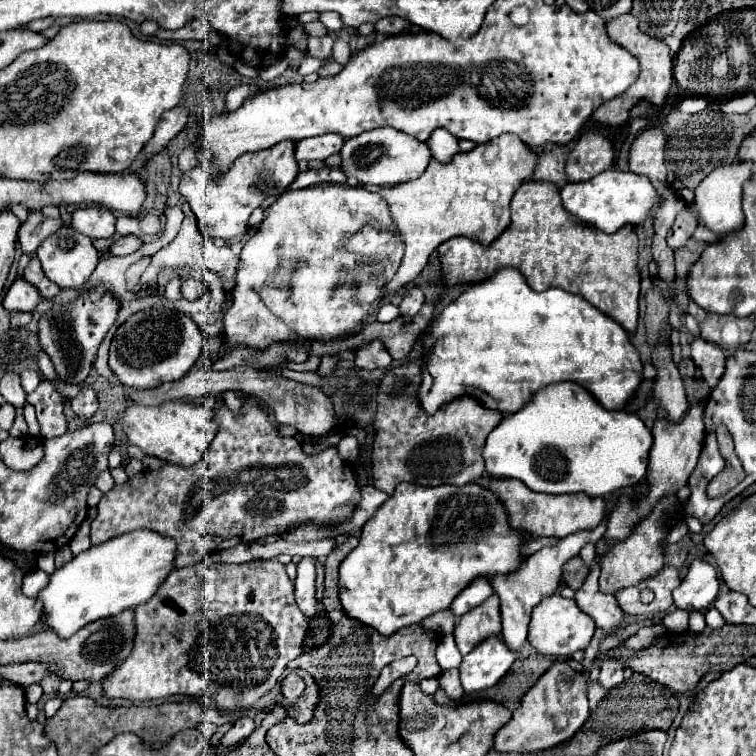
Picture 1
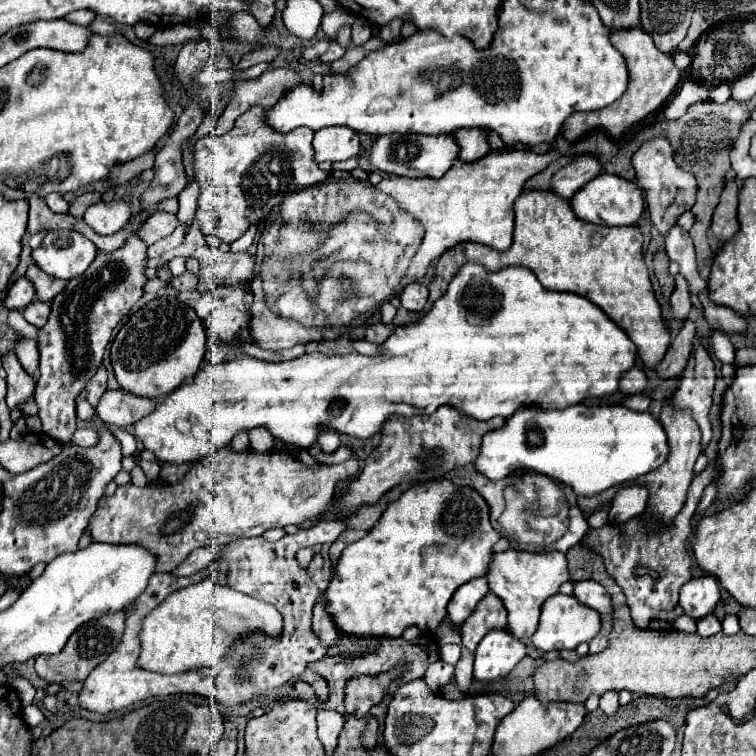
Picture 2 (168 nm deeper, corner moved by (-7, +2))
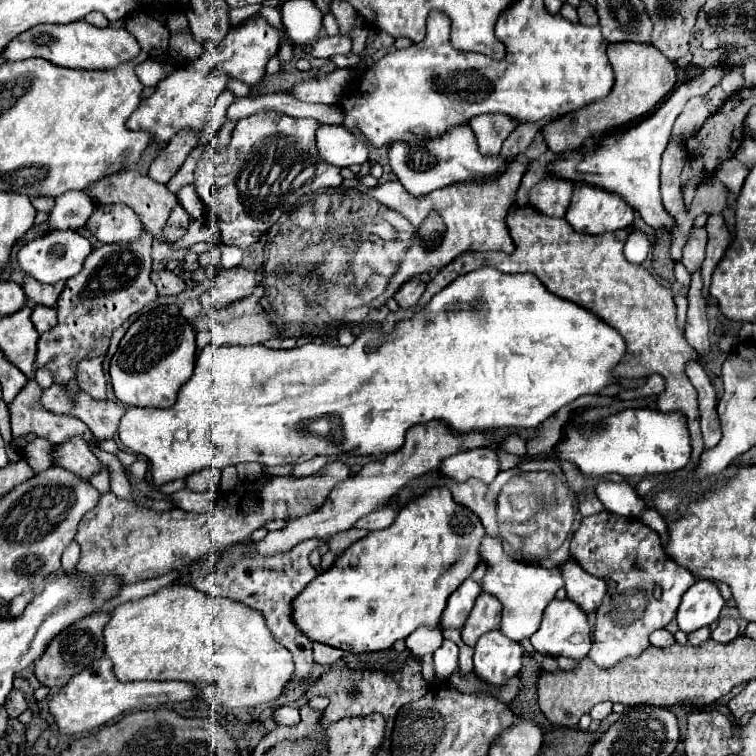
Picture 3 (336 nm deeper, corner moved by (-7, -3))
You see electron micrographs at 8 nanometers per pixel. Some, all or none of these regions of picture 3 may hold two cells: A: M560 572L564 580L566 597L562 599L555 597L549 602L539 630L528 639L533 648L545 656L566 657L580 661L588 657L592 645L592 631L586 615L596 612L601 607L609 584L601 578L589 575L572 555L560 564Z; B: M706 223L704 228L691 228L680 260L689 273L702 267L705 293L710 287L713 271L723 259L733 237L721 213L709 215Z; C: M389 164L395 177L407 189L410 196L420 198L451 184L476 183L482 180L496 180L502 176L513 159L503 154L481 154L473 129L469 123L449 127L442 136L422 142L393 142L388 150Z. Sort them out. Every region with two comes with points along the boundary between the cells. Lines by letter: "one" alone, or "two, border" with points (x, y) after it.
A: two, border (565, 598), (574, 601), (585, 615)
B: two, border (704, 226), (707, 241), (702, 266)
C: one

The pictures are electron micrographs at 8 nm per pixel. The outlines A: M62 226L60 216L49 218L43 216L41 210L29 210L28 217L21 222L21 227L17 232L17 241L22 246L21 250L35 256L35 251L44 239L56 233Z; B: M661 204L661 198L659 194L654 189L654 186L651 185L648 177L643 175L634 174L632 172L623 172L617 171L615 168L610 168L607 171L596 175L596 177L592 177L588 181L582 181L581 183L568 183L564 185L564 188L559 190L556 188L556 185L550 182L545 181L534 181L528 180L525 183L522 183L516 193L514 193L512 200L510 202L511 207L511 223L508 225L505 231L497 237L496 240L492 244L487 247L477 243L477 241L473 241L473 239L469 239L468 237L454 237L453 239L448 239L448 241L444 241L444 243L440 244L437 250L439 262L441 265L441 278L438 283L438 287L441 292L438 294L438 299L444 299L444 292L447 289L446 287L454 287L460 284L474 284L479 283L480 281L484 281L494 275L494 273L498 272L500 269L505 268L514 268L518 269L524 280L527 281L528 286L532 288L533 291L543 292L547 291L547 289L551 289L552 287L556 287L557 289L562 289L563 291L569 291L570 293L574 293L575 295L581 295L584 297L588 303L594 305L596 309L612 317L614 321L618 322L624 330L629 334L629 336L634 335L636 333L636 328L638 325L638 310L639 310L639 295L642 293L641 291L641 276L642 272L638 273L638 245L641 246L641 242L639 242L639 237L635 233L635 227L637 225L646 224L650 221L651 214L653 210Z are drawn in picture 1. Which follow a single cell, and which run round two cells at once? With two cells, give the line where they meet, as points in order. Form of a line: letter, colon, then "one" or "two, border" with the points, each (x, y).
A: one
B: two, border (559, 190), (561, 204), (596, 228), (608, 233), (627, 224), (634, 228)

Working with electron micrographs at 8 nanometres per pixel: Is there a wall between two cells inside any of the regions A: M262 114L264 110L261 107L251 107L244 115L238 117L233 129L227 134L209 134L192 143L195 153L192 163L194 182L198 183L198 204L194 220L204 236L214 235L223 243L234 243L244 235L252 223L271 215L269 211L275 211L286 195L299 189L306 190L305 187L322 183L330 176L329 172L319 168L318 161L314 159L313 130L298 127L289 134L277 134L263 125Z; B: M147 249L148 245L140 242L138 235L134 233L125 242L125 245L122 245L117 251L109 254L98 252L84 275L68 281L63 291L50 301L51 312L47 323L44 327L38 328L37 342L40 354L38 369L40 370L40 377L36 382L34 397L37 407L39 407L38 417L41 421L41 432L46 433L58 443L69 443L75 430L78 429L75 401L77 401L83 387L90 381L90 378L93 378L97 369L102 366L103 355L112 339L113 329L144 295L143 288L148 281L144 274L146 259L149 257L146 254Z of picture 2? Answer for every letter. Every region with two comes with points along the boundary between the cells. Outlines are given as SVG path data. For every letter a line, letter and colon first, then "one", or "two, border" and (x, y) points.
A: one
B: one

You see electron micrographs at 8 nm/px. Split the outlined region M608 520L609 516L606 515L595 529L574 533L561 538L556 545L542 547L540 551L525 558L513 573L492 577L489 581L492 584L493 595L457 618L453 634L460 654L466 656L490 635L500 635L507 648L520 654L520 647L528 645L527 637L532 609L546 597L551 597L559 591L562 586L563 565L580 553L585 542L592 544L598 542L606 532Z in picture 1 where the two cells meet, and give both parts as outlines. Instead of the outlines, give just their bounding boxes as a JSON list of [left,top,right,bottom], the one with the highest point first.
[[489,515,609,654],[453,594,501,656]]

